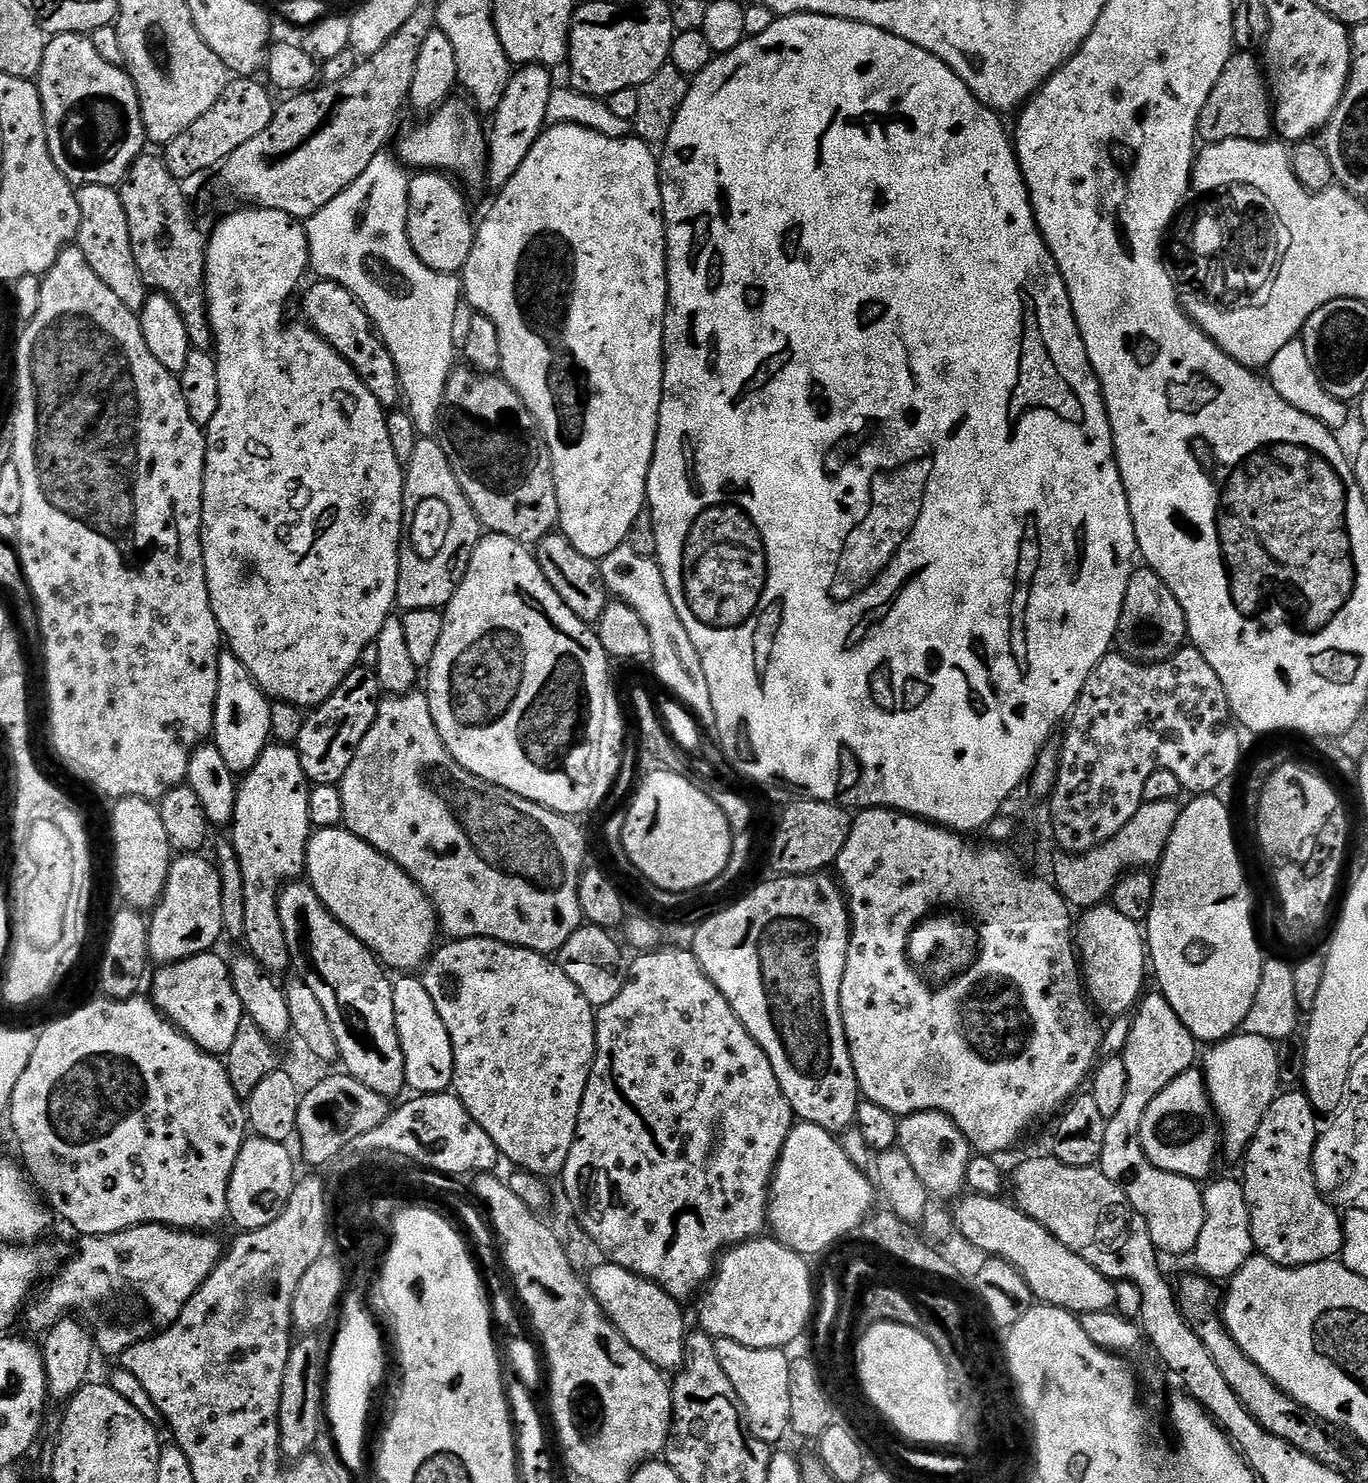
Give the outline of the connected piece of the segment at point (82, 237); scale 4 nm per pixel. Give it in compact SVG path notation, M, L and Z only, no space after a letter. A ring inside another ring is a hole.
M81 185L77 189L79 208L83 210L82 222L76 239L77 247L84 253L90 268L106 286L117 295L130 310L139 313L148 297L148 287L138 274L134 262L133 246L130 241L130 228L125 207L122 206L119 191L116 188Z

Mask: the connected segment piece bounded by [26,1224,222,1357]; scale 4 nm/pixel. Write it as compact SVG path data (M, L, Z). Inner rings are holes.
M139 1224L124 1232L115 1232L109 1236L89 1236L79 1242L80 1253L56 1277L53 1275L47 1281L48 1289L40 1297L37 1295L27 1305L28 1328L32 1332L44 1334L69 1314L79 1314L85 1321L92 1322L90 1331L95 1347L99 1351L101 1348L108 1356L116 1357L135 1344L149 1340L156 1333L165 1332L180 1317L190 1298L222 1259L222 1247L212 1234L168 1228L164 1224Z

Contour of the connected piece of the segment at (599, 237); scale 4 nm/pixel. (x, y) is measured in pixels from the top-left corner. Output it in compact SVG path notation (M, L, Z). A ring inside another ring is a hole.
M552 124L545 127L539 138L530 146L530 154L526 154L526 162L518 166L514 173L514 178L506 182L506 186L495 193L496 201L492 204L492 209L484 216L484 221L479 221L476 228L474 246L470 250L470 258L466 262L462 273L462 296L470 307L476 308L477 313L488 316L494 326L498 326L498 346L502 350L502 362L500 363L499 375L503 376L509 386L522 398L526 410L534 417L540 426L540 433L544 435L544 440L548 444L548 449L552 455L552 469L554 470L554 486L558 494L558 510L560 511L559 531L578 550L578 554L586 554L586 558L594 561L601 561L605 556L609 556L614 550L618 550L629 539L632 527L636 524L636 519L640 516L640 511L645 511L648 499L648 475L652 465L652 455L656 445L656 431L658 430L658 414L660 413L660 403L662 402L662 390L664 389L664 319L668 309L668 233L664 226L664 207L662 206L662 190L660 189L660 162L653 145L647 144L643 138L635 135L628 135L624 139L610 138L606 134L600 134L592 129L584 128L578 124Z

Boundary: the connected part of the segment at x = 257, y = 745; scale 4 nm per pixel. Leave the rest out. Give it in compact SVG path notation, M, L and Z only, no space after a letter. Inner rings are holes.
M227 650L221 651L218 662L218 698L212 730L216 749L222 754L226 766L237 774L249 772L273 739L269 697L256 685L250 670L246 670L240 659Z

